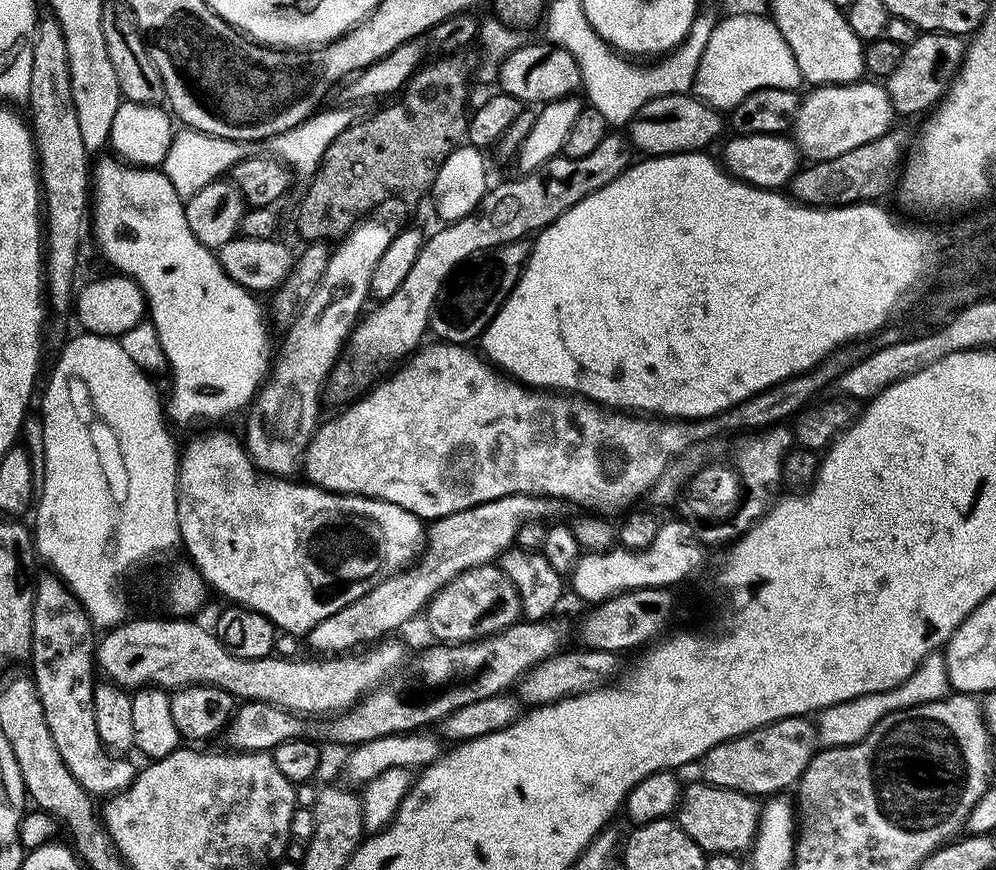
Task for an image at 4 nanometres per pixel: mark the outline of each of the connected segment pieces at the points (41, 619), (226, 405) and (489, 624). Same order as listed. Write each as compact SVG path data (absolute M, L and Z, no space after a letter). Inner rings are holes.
M41 575L36 581L30 672L36 682L36 692L40 695L42 710L46 714L46 726L50 726L50 734L54 738L54 746L58 746L58 754L62 754L62 762L66 762L70 774L74 774L77 782L93 797L111 798L118 792L125 792L136 781L138 768L137 765L132 765L128 758L117 758L109 752L101 742L98 730L94 726L92 672L94 673L96 668L98 636L94 631L92 617L81 606L80 599L68 589L67 584L62 583L59 576L47 575Z
M97 159L94 164L94 214L96 244L100 252L144 292L146 312L156 327L155 339L164 351L167 371L172 371L172 393L166 396L166 416L173 425L195 420L224 420L251 405L274 363L272 336L264 321L266 308L222 270L219 255L202 246L186 222L184 200L163 171L131 168L120 160Z
M495 563L477 564L455 580L437 587L436 595L426 605L427 612L433 641L442 644L471 644L473 640L497 635L522 616L520 596L514 582Z

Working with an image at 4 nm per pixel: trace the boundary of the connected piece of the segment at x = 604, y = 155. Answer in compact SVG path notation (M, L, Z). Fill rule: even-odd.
M609 134L602 138L602 142L598 142L597 148L586 154L586 158L570 158L561 154L542 162L542 166L533 172L517 175L517 180L504 180L496 185L493 183L472 213L452 223L445 223L433 236L429 235L425 239L402 286L398 286L390 298L379 301L375 305L377 308L372 313L369 311L353 328L350 337L352 361L333 368L332 375L326 381L327 403L329 400L332 404L340 404L336 406L344 406L355 401L362 390L373 383L372 375L376 368L384 368L391 360L404 355L407 357L421 347L420 339L424 332L426 336L429 331L428 323L438 298L438 290L442 290L453 270L466 262L466 258L482 250L539 233L541 228L552 224L559 216L566 214L566 210L582 202L582 198L614 182L614 178L621 176L633 160L634 149L627 135Z

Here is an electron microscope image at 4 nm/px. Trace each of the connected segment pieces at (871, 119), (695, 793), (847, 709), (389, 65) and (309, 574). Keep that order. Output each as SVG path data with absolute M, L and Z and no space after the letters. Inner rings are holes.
M864 78L855 84L821 84L809 92L812 93L801 99L796 121L790 129L796 147L809 161L838 158L838 154L858 150L858 146L882 138L897 123L898 113L883 83Z
M697 782L683 785L680 801L674 813L674 819L691 840L705 854L731 852L744 854L751 849L756 840L756 831L760 825L761 805L757 797L747 796L738 790L726 790L713 784Z
M940 650L931 652L922 658L922 662L916 667L914 674L910 674L910 678L906 678L906 682L902 682L890 690L882 690L878 694L866 694L853 700L838 702L819 713L819 743L824 748L850 746L854 742L866 738L866 734L870 734L870 730L874 730L874 726L878 722L882 722L882 718L886 714L901 712L901 710L910 706L918 706L926 702L941 700L944 696L949 695L949 692L950 685L948 683L948 675L946 674L944 653Z
M461 14L446 18L442 23L433 26L427 34L419 37L419 39L407 40L406 43L399 44L394 51L386 54L386 58L382 58L378 62L366 66L363 70L356 73L355 76L349 76L339 89L339 92L341 91L340 96L344 99L341 101L372 100L375 96L388 96L384 98L393 97L403 89L408 79L433 54L456 54L461 51L459 48L466 47L468 43L471 45L477 39L477 27L477 17L472 17L472 14ZM431 52L436 53L431 54ZM392 94L393 96L390 96Z
M208 432L208 433L206 433L206 434L205 434L205 436L196 436L196 437L194 437L194 438L193 438L193 440L192 440L192 441L190 441L190 442L189 442L189 444L188 444L188 445L186 445L186 446L185 446L185 448L184 448L184 445L183 445L183 448L182 448L182 455L181 455L181 456L180 456L180 457L179 457L179 460L178 460L178 479L177 479L177 481L176 481L176 497L177 497L177 498L178 498L178 530L179 530L179 531L180 531L180 544L181 544L181 545L182 545L182 548L185 548L185 550L186 550L186 551L188 551L188 556L189 556L189 557L188 557L188 556L187 556L187 559L188 559L188 560L189 560L189 561L190 561L190 562L191 562L191 564L192 564L192 566L193 566L193 567L196 567L196 569L198 569L198 570L199 570L199 571L200 571L200 576L201 576L201 577L202 577L202 579L203 579L203 580L204 580L204 583L205 583L205 584L207 584L207 585L208 585L208 587L209 587L209 589L211 589L211 591L212 591L212 592L213 592L213 593L216 593L216 592L221 592L221 594L222 594L222 595L224 595L224 596L225 596L225 598L226 598L226 599L228 599L228 602L231 602L231 603L232 603L232 604L233 604L233 605L236 605L236 606L239 606L239 607L241 607L241 608L247 608L247 609L248 609L248 611L250 611L250 612L257 612L257 613L258 613L258 614L262 614L262 615L263 615L263 616L265 616L265 618L267 618L267 619L268 619L268 621L270 621L270 623L272 623L272 625L273 625L273 626L275 626L275 628L276 628L276 629L278 629L278 630L279 630L279 631L280 631L280 632L281 632L281 633L284 633L284 632L289 632L289 634L290 634L290 635L292 635L292 636L300 636L300 638L304 638L304 637L307 637L307 635L308 635L308 631L310 631L310 630L311 630L311 628L313 628L313 627L314 627L314 626L318 626L318 622L322 622L322 621L323 621L323 620L325 620L325 619L326 619L326 618L330 618L330 617L331 617L331 616L333 616L333 615L334 615L334 614L338 614L338 610L342 610L342 609L343 609L343 608L345 608L345 607L346 607L346 606L350 606L350 602L354 602L354 601L355 601L355 600L357 600L357 599L358 599L358 598L362 598L362 594L366 594L366 593L367 593L367 592L369 592L369 591L370 591L370 590L374 590L374 586L378 586L378 585L379 585L379 584L380 584L380 583L381 583L381 582L383 582L383 580L385 580L385 579L386 579L386 578L390 578L390 577L391 577L391 576L394 576L394 575L396 575L396 573L398 573L398 572L402 572L402 571L404 571L404 569L405 569L405 568L407 568L407 567L409 567L409 565L411 565L411 564L412 564L412 563L413 563L413 561L415 561L415 560L416 560L416 559L417 559L417 557L419 557L419 556L420 556L420 555L421 555L421 552L422 552L422 549L423 549L423 548L424 548L424 547L425 547L425 544L426 544L426 524L425 524L425 521L423 521L423 520L421 520L421 519L420 519L420 517L418 517L418 516L415 516L415 515L414 515L414 514L410 514L410 510L402 510L402 506L398 506L398 505L397 505L397 504L395 504L395 503L394 503L394 502L386 502L386 501L385 501L385 500L375 500L375 499L374 499L374 498L370 498L370 497L369 497L369 496L351 496L351 495L350 495L350 494L342 494L342 493L341 493L341 492L328 492L328 491L327 491L327 490L325 490L325 489L324 489L324 488L318 488L318 487L316 487L316 485L314 485L314 484L309 484L309 483L307 483L307 482L301 482L301 484L292 484L292 483L296 483L296 482L291 482L291 481L290 481L290 480L289 480L289 479L286 479L286 478L265 478L265 477L264 477L264 476L263 476L263 475L261 475L261 473L259 473L259 472L257 472L257 470L256 470L256 465L255 465L255 464L253 464L253 463L252 463L252 460L251 460L251 458L250 458L250 457L248 457L248 450L247 450L247 448L245 448L245 447L244 447L244 445L243 445L243 443L241 443L241 441L240 441L240 440L239 440L239 439L237 439L237 437L236 437L236 440L235 440L235 438L234 438L234 437L232 437L232 436L231 436L231 434L230 434L230 433L228 433L228 432Z

